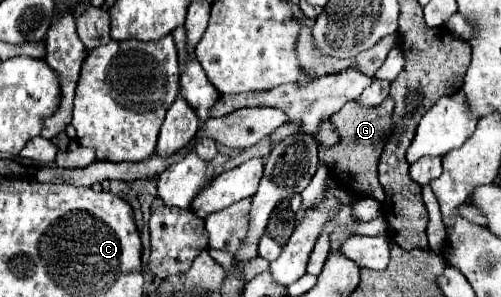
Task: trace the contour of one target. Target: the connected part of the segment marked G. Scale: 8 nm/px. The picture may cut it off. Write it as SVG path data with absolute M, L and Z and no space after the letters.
M390 97L384 99L384 103L378 107L360 107L356 101L348 101L338 113L334 113L330 117L332 125L340 133L340 143L336 143L332 147L324 147L322 143L318 143L320 163L326 165L332 175L340 175L340 177L332 177L332 179L340 189L348 191L348 195L352 199L372 197L378 203L382 203L386 199L382 185L378 183L376 167L378 167L378 159L380 159L382 147L386 143L386 137L392 131L392 119L390 119L392 109L394 109L394 101Z

